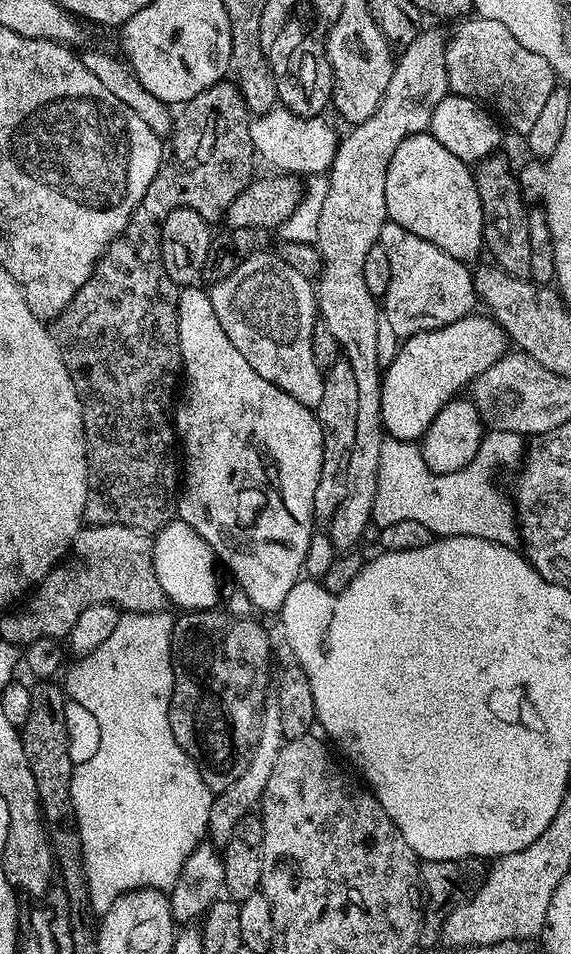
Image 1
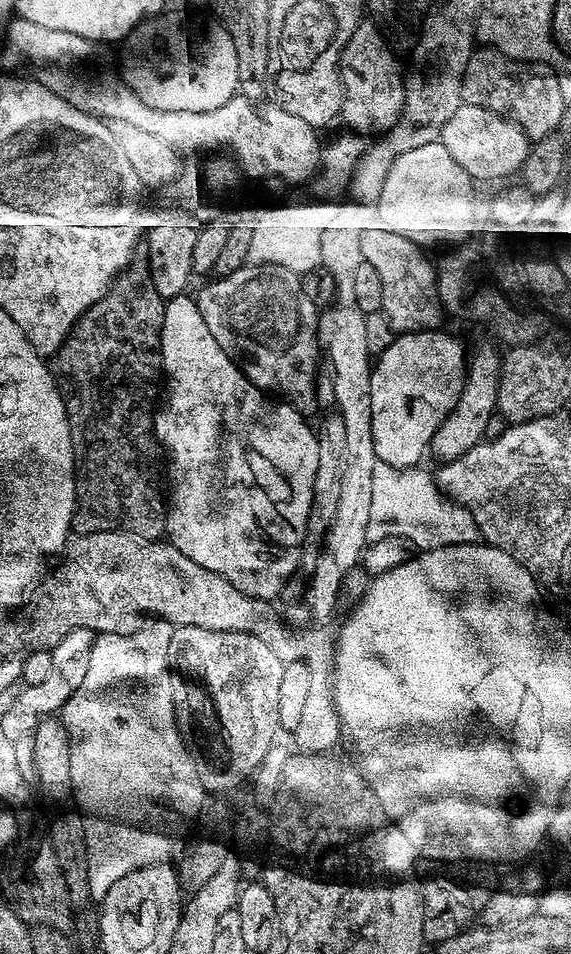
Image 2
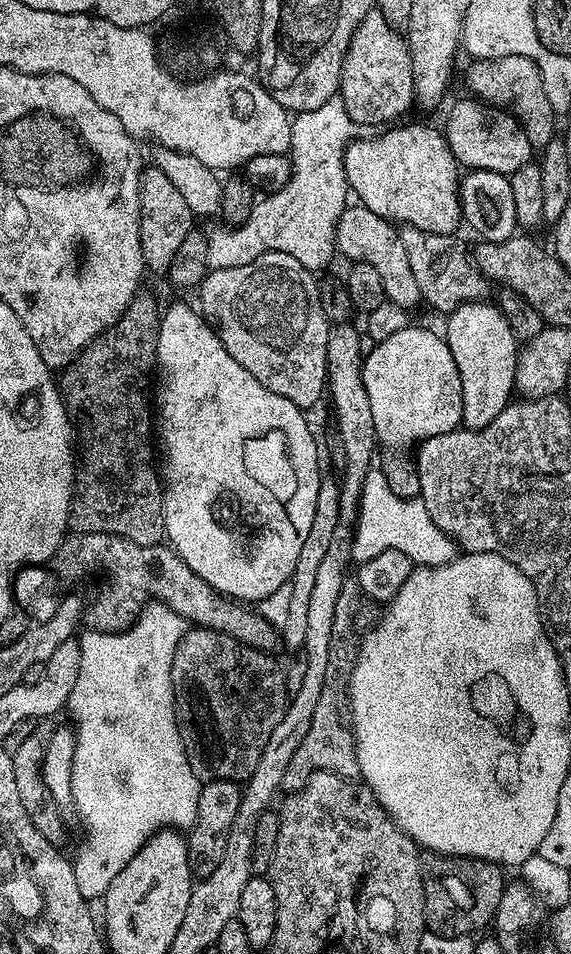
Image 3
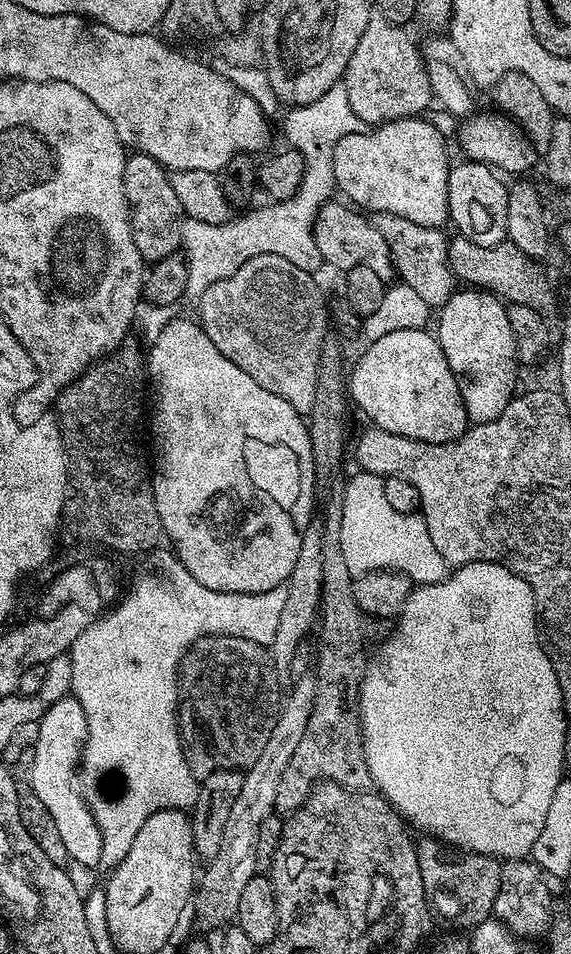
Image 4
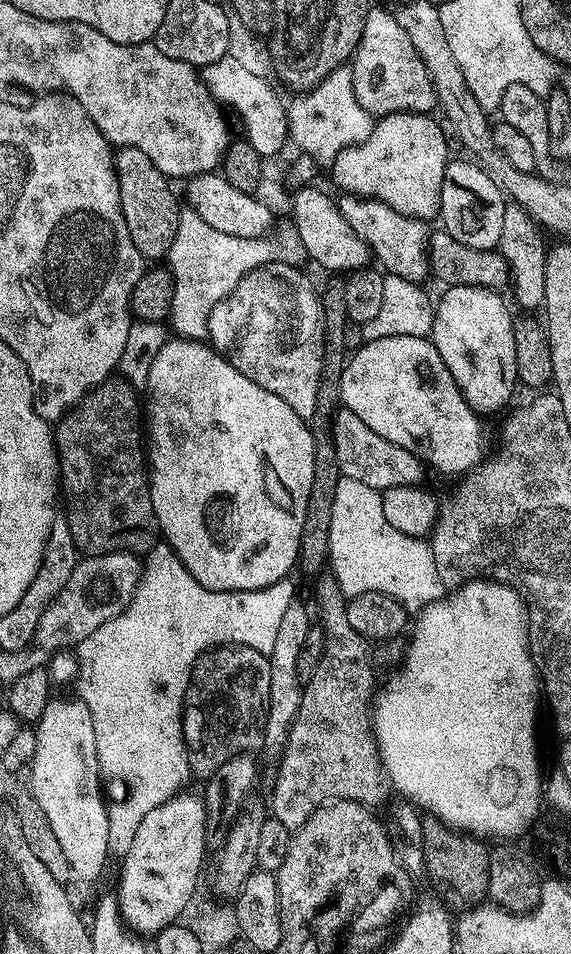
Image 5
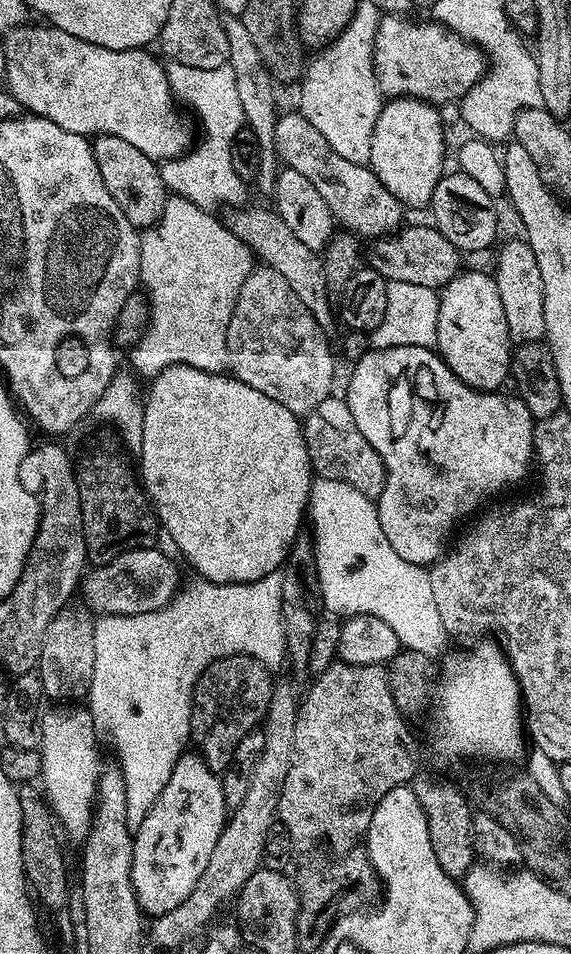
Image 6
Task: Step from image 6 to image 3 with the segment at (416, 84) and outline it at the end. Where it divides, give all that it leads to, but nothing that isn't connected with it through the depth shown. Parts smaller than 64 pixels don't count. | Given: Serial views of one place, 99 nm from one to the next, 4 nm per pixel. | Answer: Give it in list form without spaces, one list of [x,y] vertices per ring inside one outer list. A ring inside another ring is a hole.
[[[378,11],[368,12],[366,18],[358,22],[358,30],[354,30],[350,38],[350,46],[342,62],[338,99],[346,106],[346,114],[350,119],[361,126],[391,125],[401,119],[399,116],[408,107],[413,107],[414,70],[408,41],[397,29],[389,26]]]

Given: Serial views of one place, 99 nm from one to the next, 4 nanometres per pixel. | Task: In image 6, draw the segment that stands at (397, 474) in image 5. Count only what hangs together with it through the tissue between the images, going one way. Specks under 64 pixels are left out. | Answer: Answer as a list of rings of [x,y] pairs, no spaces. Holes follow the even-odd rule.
[[[333,394],[326,397],[314,410],[303,417],[304,441],[310,454],[313,473],[326,480],[344,480],[354,490],[362,490],[362,494],[379,497],[384,485],[385,471],[382,458],[366,438],[354,426],[354,418],[348,409],[347,399]]]

